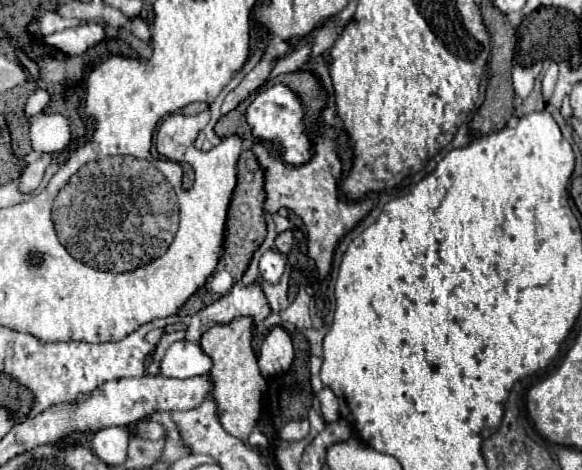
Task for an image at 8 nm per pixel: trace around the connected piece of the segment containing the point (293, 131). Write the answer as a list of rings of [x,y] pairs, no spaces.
[[[278,83],[274,87],[266,89],[266,91],[260,91],[256,95],[256,99],[246,109],[246,121],[248,121],[248,125],[252,129],[252,135],[256,139],[278,145],[280,157],[282,157],[284,163],[302,165],[302,163],[310,161],[310,157],[312,157],[312,139],[306,133],[304,107],[302,107],[300,97],[292,89],[288,89],[286,85]]]

